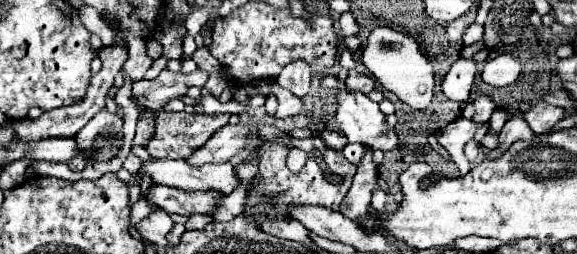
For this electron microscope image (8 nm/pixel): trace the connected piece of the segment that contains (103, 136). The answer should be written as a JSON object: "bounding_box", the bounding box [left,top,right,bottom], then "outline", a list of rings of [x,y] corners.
{"bounding_box":[76,109,122,161],"outline":[[[102,109],[102,113],[98,113],[98,117],[94,117],[94,121],[90,121],[90,125],[86,125],[86,129],[76,135],[78,145],[96,157],[96,161],[108,161],[118,153],[122,145],[118,137],[120,127],[122,119]]]}

